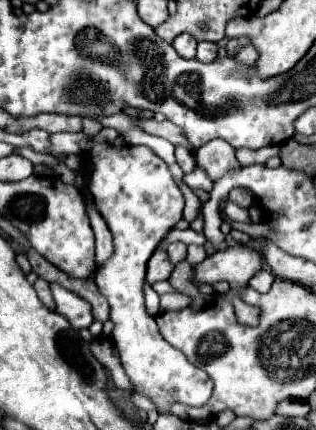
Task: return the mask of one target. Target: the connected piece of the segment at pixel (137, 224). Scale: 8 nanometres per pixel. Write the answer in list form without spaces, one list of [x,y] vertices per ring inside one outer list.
[[[92,146],[86,160],[86,188],[94,198],[96,210],[114,234],[114,254],[96,270],[94,280],[110,304],[110,320],[114,322],[112,342],[132,382],[132,392],[150,398],[160,414],[168,414],[174,402],[202,406],[212,396],[212,380],[160,336],[154,316],[144,306],[142,294],[146,262],[164,234],[182,218],[184,196],[174,184],[166,162],[148,146]]]

